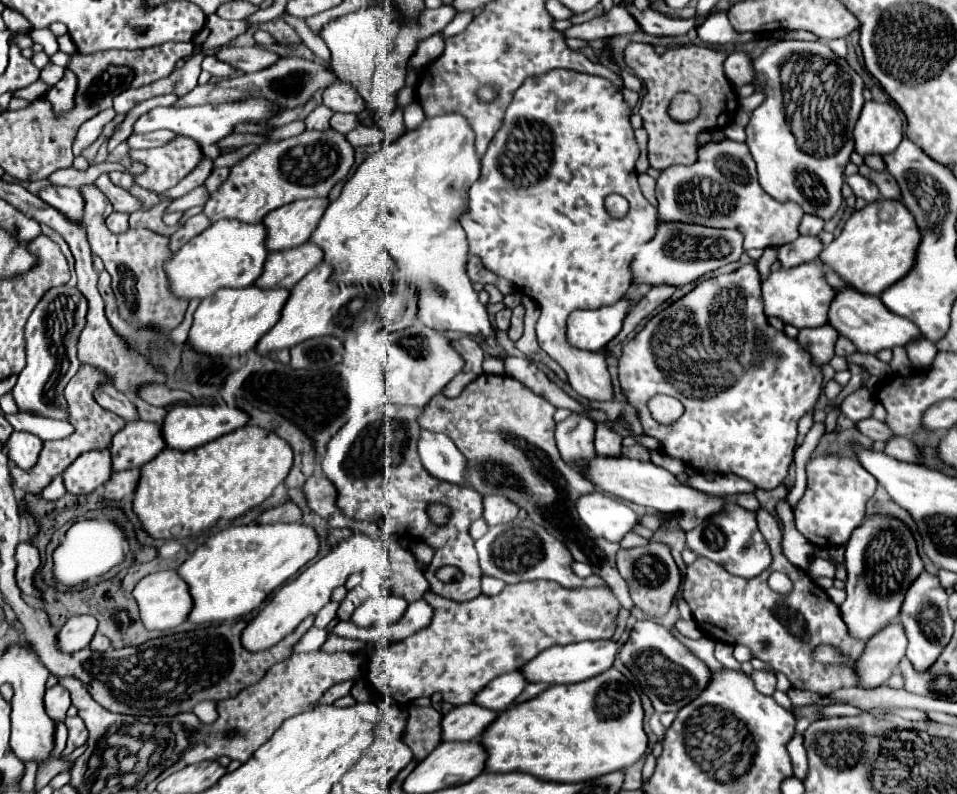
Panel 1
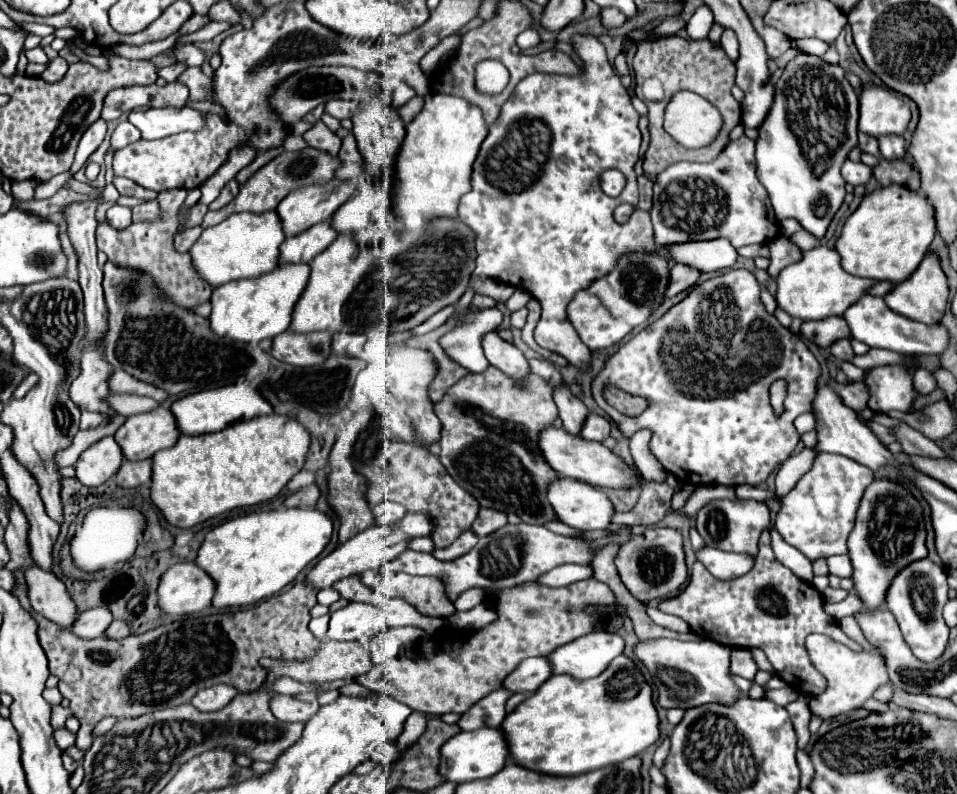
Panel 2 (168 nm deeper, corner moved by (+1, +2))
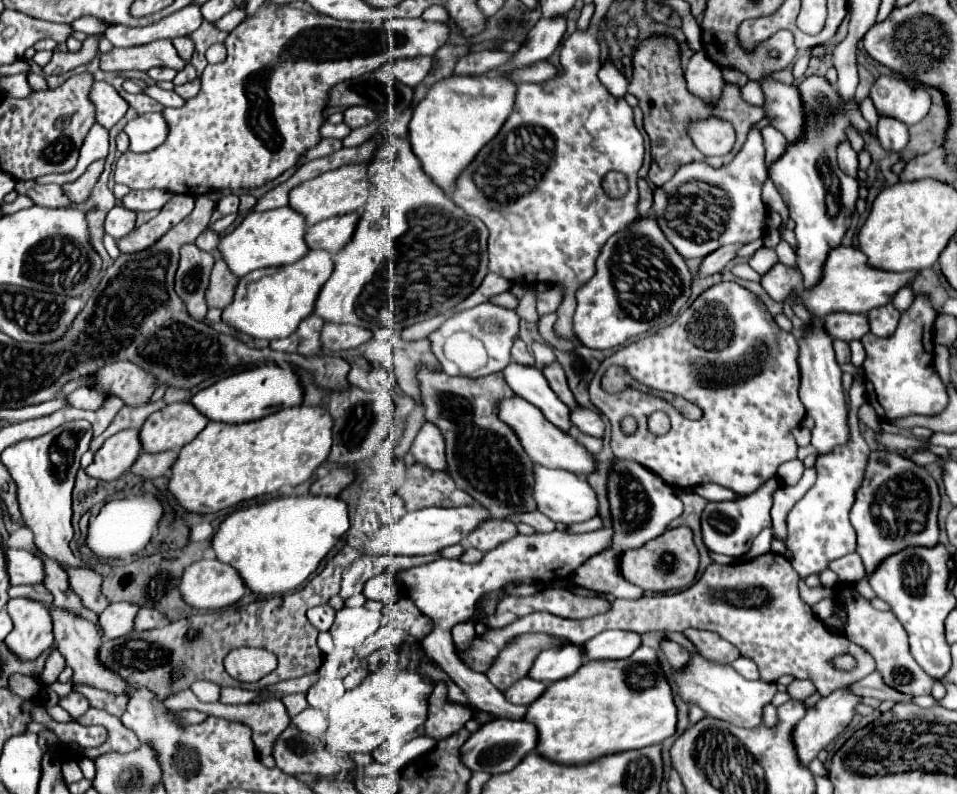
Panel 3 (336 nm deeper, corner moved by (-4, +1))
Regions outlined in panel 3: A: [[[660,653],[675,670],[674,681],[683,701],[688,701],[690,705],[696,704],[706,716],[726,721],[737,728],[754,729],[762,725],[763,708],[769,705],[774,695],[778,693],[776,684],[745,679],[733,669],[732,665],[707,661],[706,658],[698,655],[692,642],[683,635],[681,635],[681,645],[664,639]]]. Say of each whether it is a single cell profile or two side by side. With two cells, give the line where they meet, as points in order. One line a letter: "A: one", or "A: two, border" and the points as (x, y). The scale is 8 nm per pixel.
A: two, border (680, 645), (688, 651), (691, 659), (685, 667), (675, 671)

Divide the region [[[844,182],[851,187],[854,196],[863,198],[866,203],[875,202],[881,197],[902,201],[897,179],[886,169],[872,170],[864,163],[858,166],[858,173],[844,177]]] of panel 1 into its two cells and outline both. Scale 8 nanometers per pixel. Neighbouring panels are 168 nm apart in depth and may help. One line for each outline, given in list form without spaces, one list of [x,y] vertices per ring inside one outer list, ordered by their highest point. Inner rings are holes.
[[[864,163],[862,166],[858,166],[858,173],[864,176],[864,178],[868,178],[869,181],[873,181],[873,184],[878,186],[882,198],[902,201],[901,190],[897,179],[891,173],[887,172],[886,169],[882,171],[872,170],[872,168],[869,168]]]
[[[859,173],[844,177],[844,182],[851,187],[854,196],[863,198],[866,203],[875,202],[881,198],[878,186]]]

